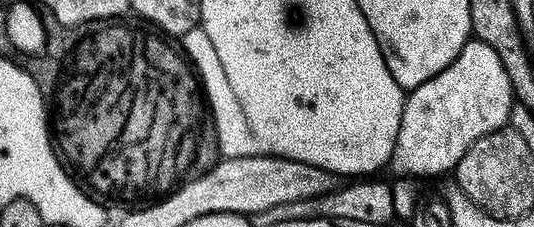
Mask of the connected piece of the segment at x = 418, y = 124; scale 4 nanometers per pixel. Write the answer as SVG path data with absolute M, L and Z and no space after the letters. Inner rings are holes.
M469 38L442 73L407 92L390 171L396 177L444 175L455 172L458 161L483 135L501 130L514 111L510 77L498 61L498 53L481 39Z

